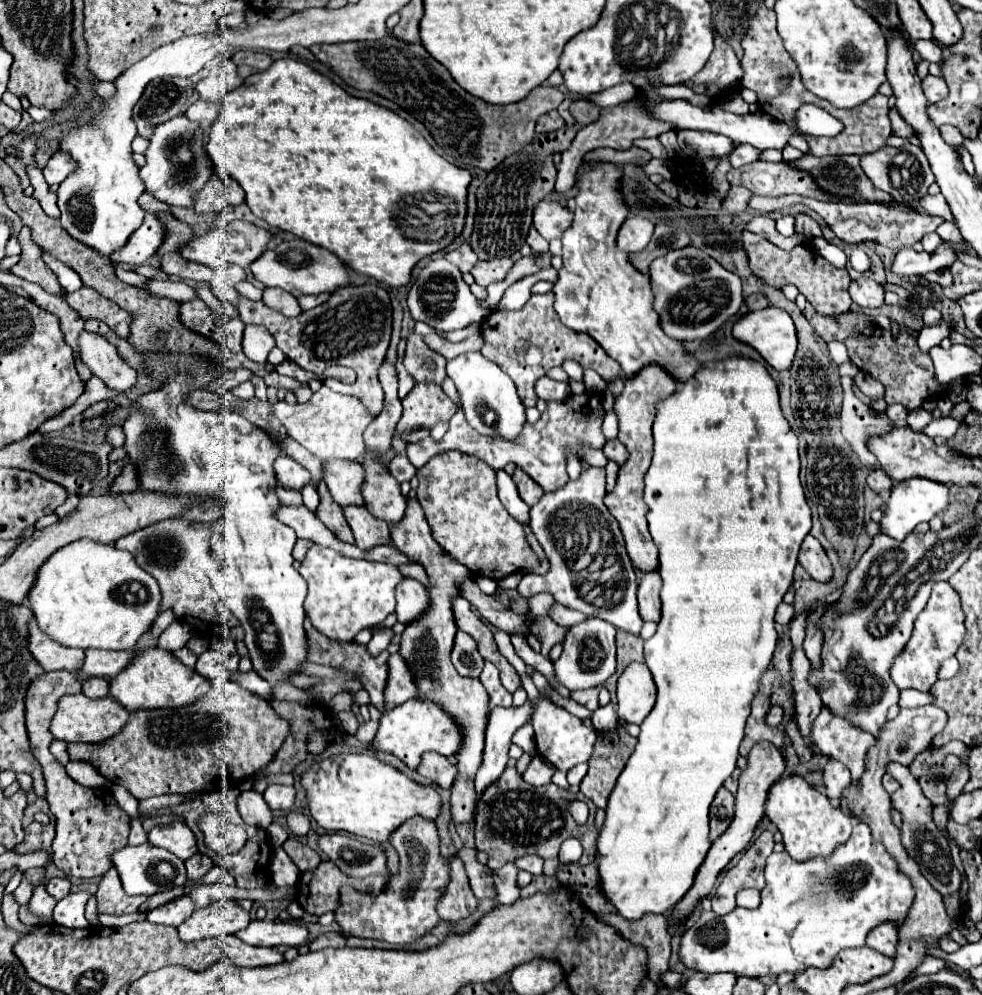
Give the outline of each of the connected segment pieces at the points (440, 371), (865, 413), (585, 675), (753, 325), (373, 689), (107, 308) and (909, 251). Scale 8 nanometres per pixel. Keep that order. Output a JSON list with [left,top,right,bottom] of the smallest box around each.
[[405,334,445,384],[841,392,895,466],[553,618,615,690],[731,306,797,370],[305,618,389,714],[67,286,133,338],[891,242,965,276]]

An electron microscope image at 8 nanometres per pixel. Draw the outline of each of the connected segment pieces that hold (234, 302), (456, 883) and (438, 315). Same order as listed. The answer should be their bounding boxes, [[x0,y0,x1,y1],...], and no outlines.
[[211,284,391,416],[437,858,479,922],[407,258,489,334]]

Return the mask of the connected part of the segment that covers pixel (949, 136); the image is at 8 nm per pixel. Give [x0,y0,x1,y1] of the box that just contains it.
[941,126,963,146]

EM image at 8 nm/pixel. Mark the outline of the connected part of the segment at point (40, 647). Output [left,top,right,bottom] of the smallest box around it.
[29,622,85,674]

